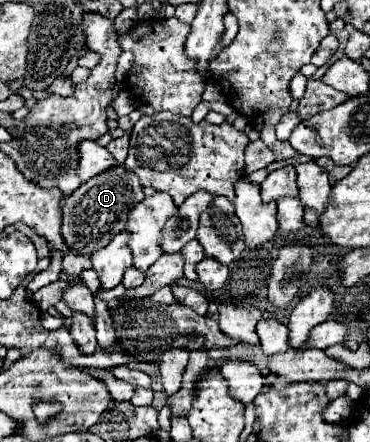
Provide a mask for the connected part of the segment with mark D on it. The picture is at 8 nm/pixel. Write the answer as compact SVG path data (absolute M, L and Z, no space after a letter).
M115 166L97 178L83 182L63 204L63 222L61 234L67 248L75 254L95 254L97 250L105 248L111 238L125 230L125 218L129 216L131 206L141 202L143 188L139 186L139 178L129 174L125 166Z

